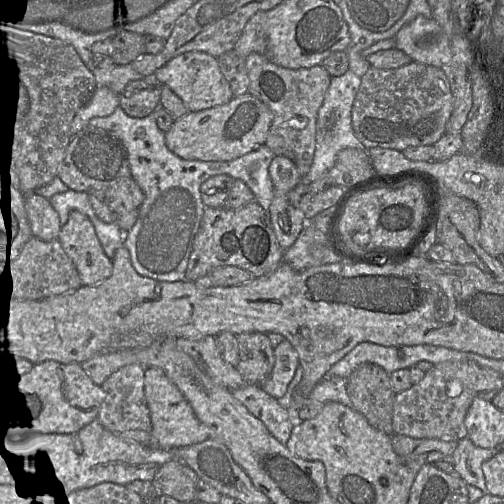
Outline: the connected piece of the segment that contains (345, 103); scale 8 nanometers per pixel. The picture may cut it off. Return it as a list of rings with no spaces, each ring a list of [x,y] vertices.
[[[348,69],[343,75],[331,77],[329,88],[318,111],[316,123],[316,147],[309,172],[301,177],[302,184],[310,184],[324,176],[334,165],[337,154],[346,148],[365,150],[356,138],[351,121],[351,109],[359,90],[361,78]]]

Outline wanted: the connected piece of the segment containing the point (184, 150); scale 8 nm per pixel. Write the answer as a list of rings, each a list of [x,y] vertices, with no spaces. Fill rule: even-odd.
[[[246,93],[234,97],[226,104],[188,112],[174,120],[165,133],[165,144],[172,153],[185,160],[231,161],[264,145],[272,120],[270,109],[250,93]]]

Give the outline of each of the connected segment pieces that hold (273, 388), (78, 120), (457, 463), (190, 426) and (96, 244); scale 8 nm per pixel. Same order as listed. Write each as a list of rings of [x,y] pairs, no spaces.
[[[284,339],[274,348],[275,364],[271,374],[259,386],[272,397],[279,399],[287,391],[288,385],[299,366],[298,353],[288,340]]]
[[[105,86],[96,87],[88,103],[75,115],[71,123],[71,137],[88,125],[95,117],[106,117],[119,106],[119,95]]]
[[[468,437],[458,441],[457,447],[451,456],[455,474],[468,485],[488,493],[482,464],[500,451],[500,448],[480,448],[474,445]]]
[[[148,367],[145,369],[144,393],[152,424],[149,446],[174,450],[203,442],[212,437],[212,430],[198,420],[189,402],[161,368]]]
[[[70,212],[57,239],[76,267],[82,285],[96,285],[111,276],[112,260],[104,253],[93,225],[85,215]]]

